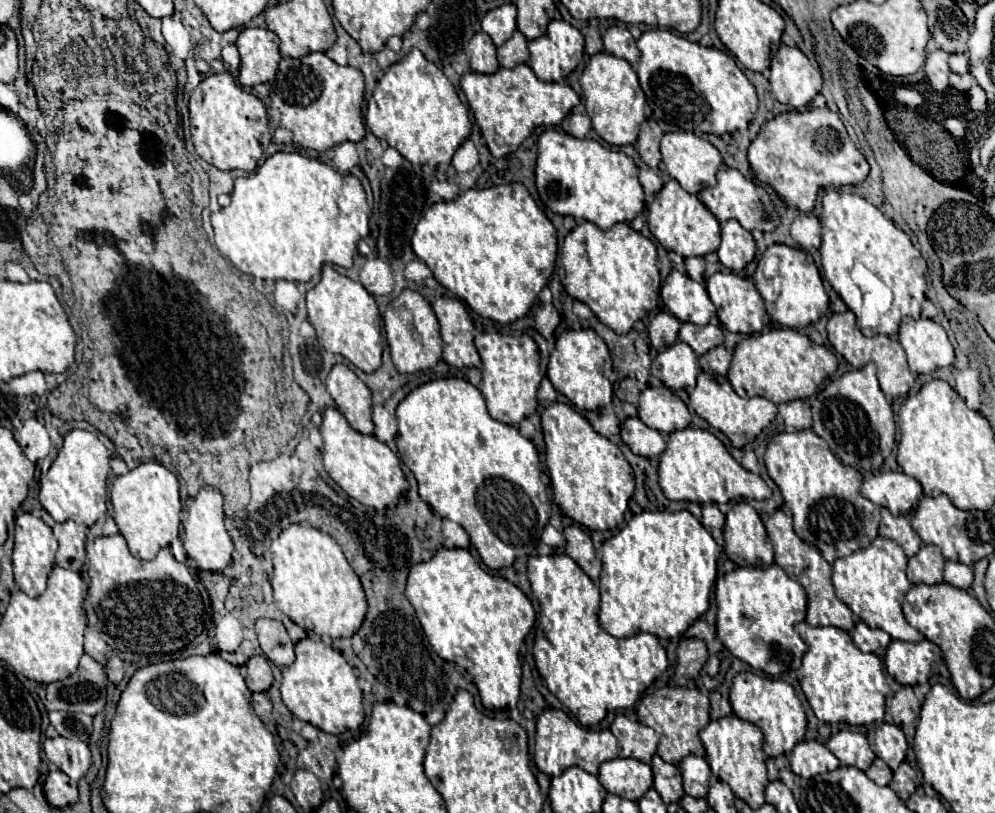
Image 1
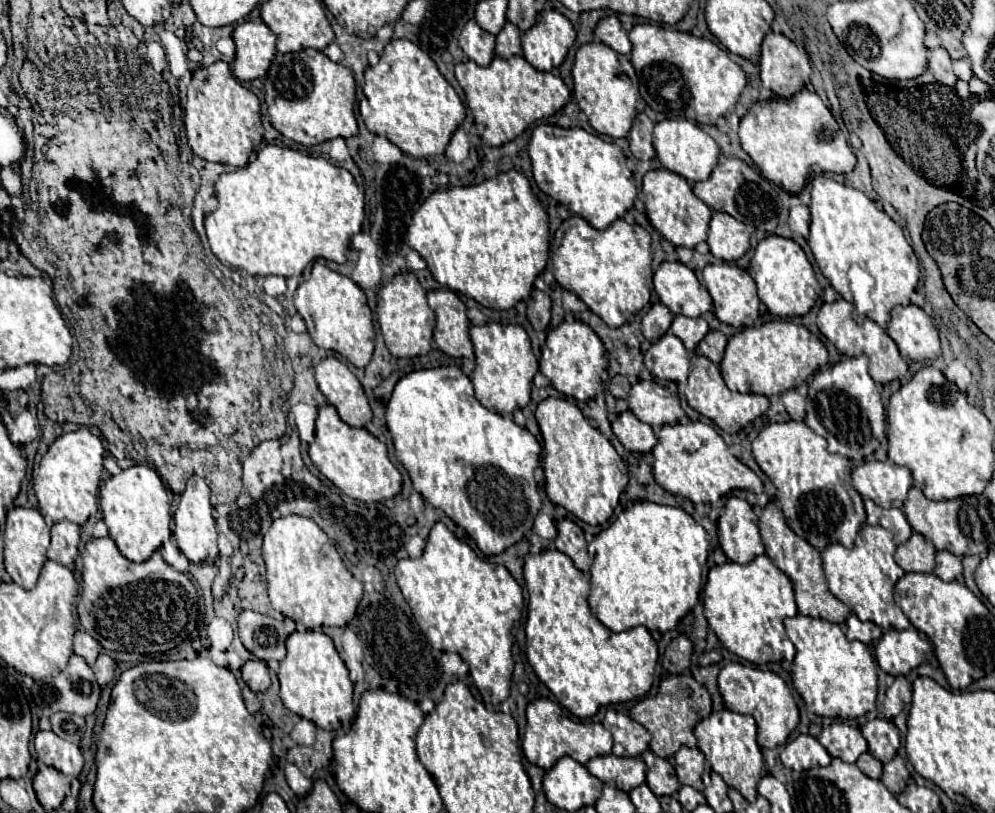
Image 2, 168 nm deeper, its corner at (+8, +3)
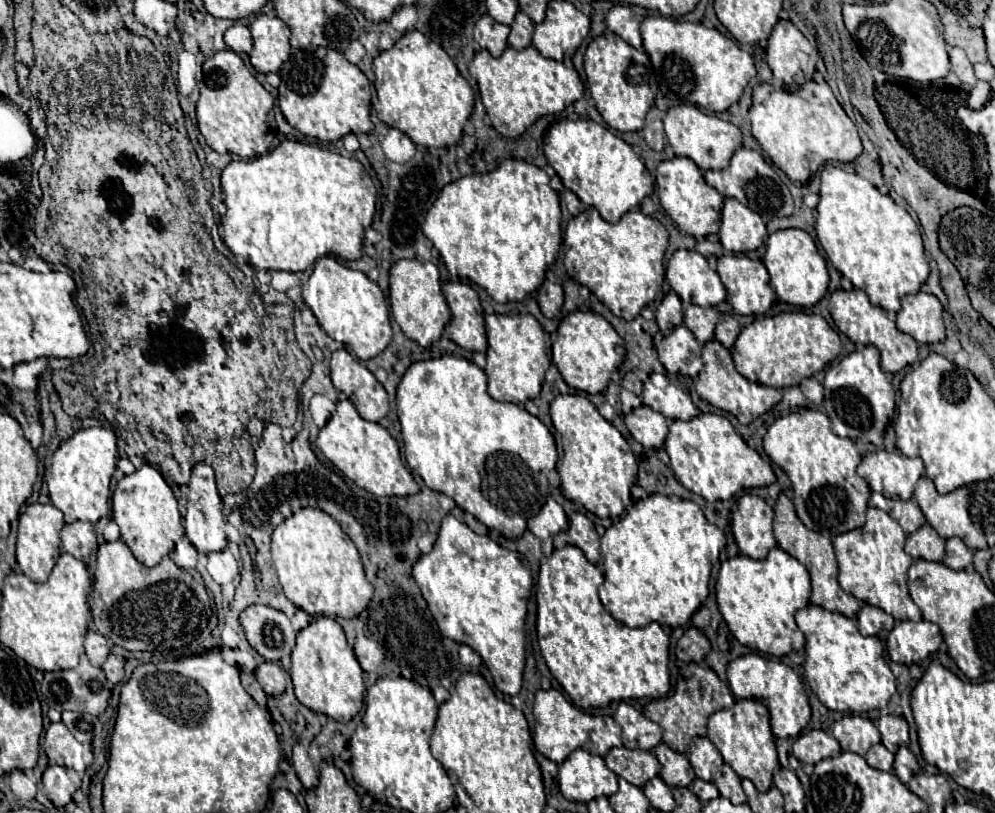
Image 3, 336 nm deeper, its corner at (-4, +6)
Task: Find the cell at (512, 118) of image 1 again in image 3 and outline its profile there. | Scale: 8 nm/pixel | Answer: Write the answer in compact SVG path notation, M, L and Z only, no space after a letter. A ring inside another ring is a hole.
M507 46L499 58L493 58L487 50L481 50L469 62L469 74L479 84L479 94L491 118L491 126L503 138L519 138L537 118L557 114L583 98L583 82L579 80L575 68L543 58L533 46L523 50Z

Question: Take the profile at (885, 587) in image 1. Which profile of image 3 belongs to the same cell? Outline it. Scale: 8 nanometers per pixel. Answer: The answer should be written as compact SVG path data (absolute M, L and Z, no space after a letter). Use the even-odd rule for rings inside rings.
M869 508L865 526L833 538L833 548L839 562L839 584L847 594L853 594L857 600L871 606L879 606L897 622L919 622L921 612L907 592L907 570L913 564L913 558L905 554L903 544L905 532L901 526L887 512Z

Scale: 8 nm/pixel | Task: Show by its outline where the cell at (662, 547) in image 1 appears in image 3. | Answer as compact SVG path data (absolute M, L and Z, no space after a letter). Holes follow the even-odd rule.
M649 494L601 536L605 570L601 604L629 628L643 628L651 622L685 626L709 594L712 566L719 562L725 543L724 533L707 522L695 502Z

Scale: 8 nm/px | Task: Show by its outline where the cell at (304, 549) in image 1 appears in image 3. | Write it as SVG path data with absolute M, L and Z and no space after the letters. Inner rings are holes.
M303 508L299 512L295 512L293 516L289 516L287 520L283 520L271 536L271 554L273 554L273 564L275 564L275 570L277 570L285 596L297 608L309 612L311 616L355 618L367 608L369 600L373 598L374 588L363 572L363 564L361 564L355 544L341 530L341 526L323 510Z

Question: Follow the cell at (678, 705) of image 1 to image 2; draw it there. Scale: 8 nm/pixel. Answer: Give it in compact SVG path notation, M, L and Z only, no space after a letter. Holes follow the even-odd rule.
M689 673L681 675L671 675L665 677L659 685L659 693L655 697L645 697L641 699L633 709L631 717L641 723L649 733L651 733L651 745L649 749L665 759L671 759L683 745L695 747L697 739L693 735L693 727L701 719L709 716L711 713L711 695L703 685L699 685Z

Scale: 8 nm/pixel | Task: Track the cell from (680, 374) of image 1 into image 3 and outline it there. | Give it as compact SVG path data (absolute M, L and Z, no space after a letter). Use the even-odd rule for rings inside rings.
M683 324L659 342L657 352L659 352L661 364L669 374L695 378L703 370L701 344Z

